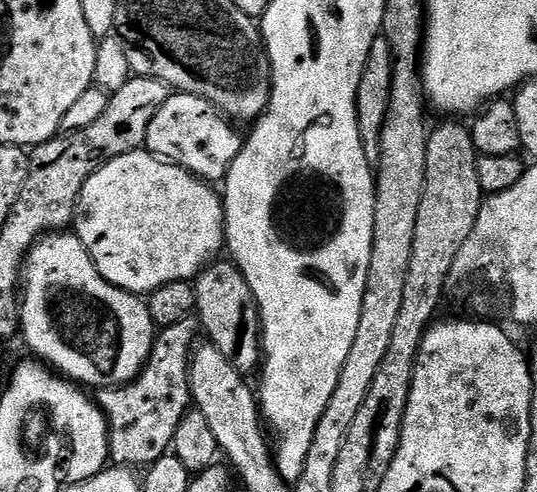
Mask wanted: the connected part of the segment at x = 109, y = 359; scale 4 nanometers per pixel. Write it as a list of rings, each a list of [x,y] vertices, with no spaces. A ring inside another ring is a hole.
[[[74,232],[47,234],[31,248],[20,279],[20,309],[20,334],[26,337],[34,353],[31,355],[37,356],[59,375],[86,388],[117,388],[133,382],[145,368],[154,348],[156,327],[149,305],[139,295],[108,284]]]

